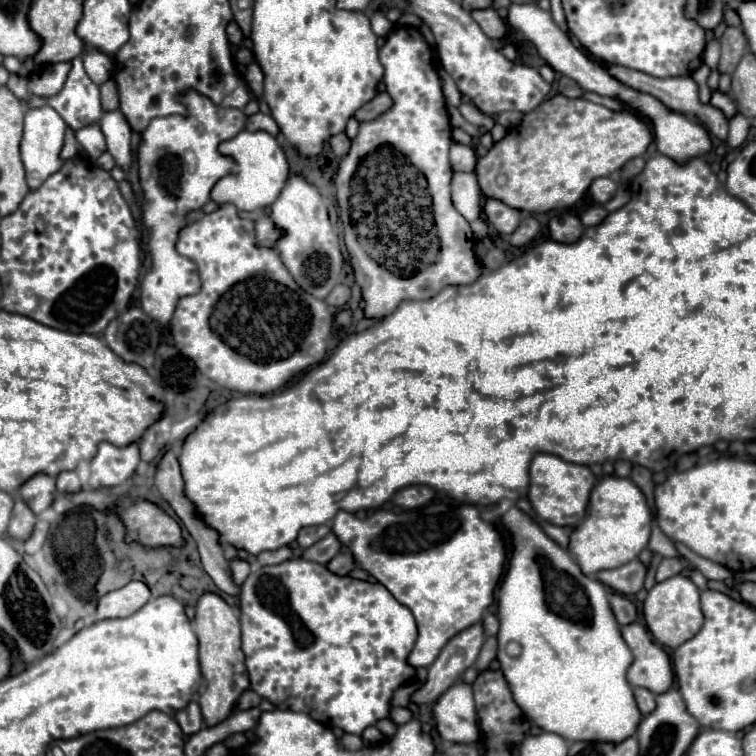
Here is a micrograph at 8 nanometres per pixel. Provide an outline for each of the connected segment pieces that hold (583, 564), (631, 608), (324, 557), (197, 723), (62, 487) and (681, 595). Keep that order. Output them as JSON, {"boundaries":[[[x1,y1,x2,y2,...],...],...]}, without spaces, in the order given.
{"boundaries":[[[604,476,590,494,592,514,584,518,572,532,568,550,578,562,582,574,592,576,606,568,618,568,632,562,648,546,650,538,650,510,644,494,630,478]],[[614,594,610,598,610,606,612,606,612,612,614,612,620,626,636,620,636,606,628,598,624,598,620,594]],[[328,534,320,542,316,542,314,546,302,550,302,558,318,562,318,564,326,564,338,554,338,550,340,550,340,542,336,542,334,534]],[[190,702,188,708,178,710,178,712,174,714,174,718,176,718,178,726,182,728,182,732,184,732,186,736,196,734,196,732,202,730,202,722,204,722,204,720,202,720,202,714,200,714,200,708,198,708,196,702]],[[66,470,56,476,56,488,58,488,58,492,78,492,80,480,72,470]],[[672,576,664,582,658,582,646,596,644,604,642,604,642,614,644,614,644,620,646,620,646,626,652,634,652,638,666,646,666,648,676,648,680,644,684,644,688,638,692,638,702,622,704,622,704,616,702,616,702,610,700,610,700,592,698,588,692,584,690,578,684,578,684,576]]]}

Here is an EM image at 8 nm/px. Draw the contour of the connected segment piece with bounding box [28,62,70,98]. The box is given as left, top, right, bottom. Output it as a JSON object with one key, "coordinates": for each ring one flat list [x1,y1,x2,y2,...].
{"coordinates":[[56,64,56,66,48,66,44,74,40,74,38,78,30,78,28,80,28,90,32,94,40,94,40,96,52,96,56,94,56,90,60,90,60,86,64,86,64,78,70,70,70,64]]}

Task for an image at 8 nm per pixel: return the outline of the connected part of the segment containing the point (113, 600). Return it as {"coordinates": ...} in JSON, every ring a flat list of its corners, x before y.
{"coordinates":[[130,582,124,588,108,592,98,600,96,620,126,618,140,610,150,600,150,590,144,582]]}

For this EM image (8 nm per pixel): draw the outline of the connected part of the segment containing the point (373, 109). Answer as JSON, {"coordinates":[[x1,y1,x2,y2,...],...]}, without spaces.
{"coordinates":[[382,92,382,94,376,94,370,102,366,102,362,108,358,108,356,110,356,114,354,114,354,118,358,120,358,122,362,122,362,120,372,120,372,118,376,118,376,116,380,116,384,110,388,110,392,106,392,98,386,94,386,92]]}

